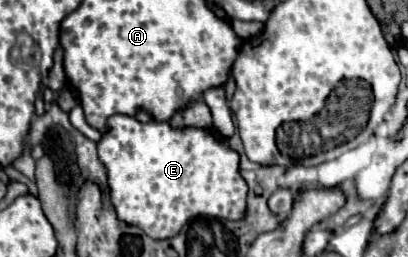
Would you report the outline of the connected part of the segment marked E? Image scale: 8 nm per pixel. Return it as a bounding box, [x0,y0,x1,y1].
[97,115,247,241]

